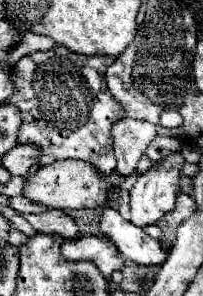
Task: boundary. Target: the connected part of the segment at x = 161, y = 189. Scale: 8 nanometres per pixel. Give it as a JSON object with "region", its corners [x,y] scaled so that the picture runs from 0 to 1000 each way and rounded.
{"region":[[[887,514],[768,547],[709,595],[690,595],[640,642],[640,750],[680,770],[768,757],[808,723],[847,716],[877,662],[887,568],[906,534]]]}

